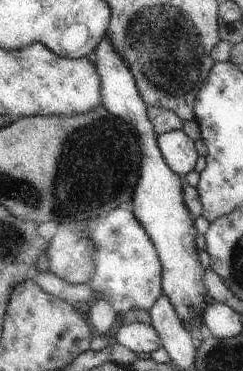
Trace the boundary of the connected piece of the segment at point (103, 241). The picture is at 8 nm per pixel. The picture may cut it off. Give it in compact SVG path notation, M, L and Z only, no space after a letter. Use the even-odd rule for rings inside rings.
M119 208L111 214L87 218L85 228L91 242L95 242L95 274L89 283L91 296L109 302L117 315L131 309L149 311L163 294L162 261L155 243L133 211Z

